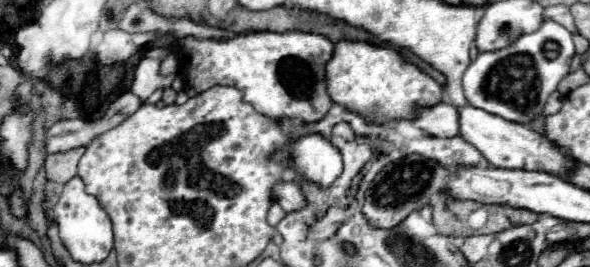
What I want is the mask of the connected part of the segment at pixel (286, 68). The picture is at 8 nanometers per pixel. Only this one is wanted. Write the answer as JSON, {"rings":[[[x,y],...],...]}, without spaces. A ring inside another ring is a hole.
{"rings":[[[289,30],[289,32],[243,32],[233,34],[225,40],[199,40],[193,36],[179,40],[179,76],[183,78],[187,96],[197,96],[199,92],[225,84],[243,92],[245,102],[249,102],[257,112],[271,118],[301,118],[303,122],[315,122],[325,116],[333,104],[325,90],[325,64],[333,54],[333,42],[321,34]]]}

